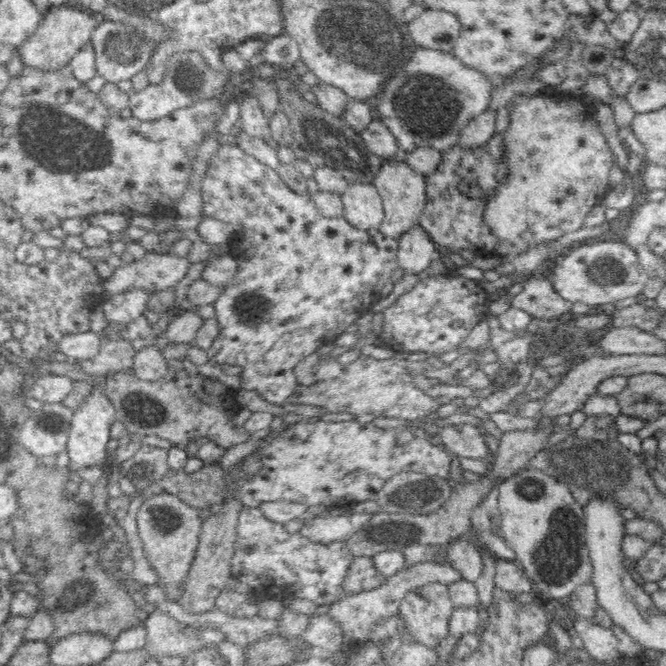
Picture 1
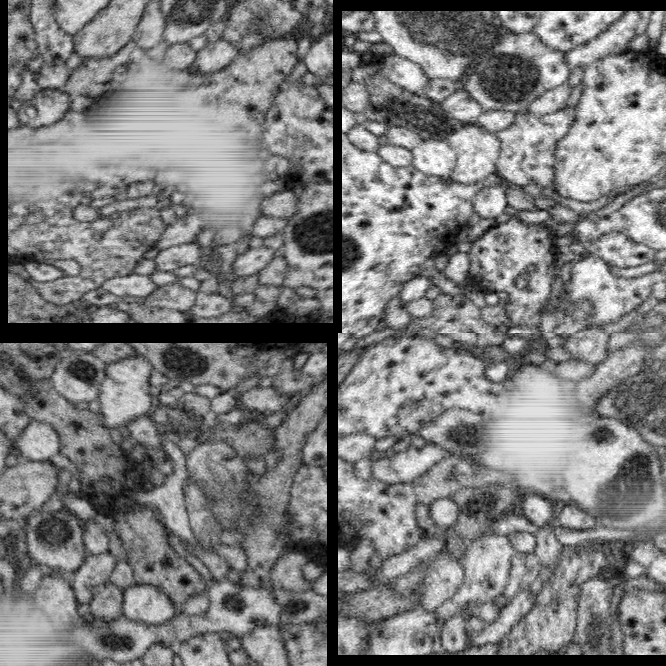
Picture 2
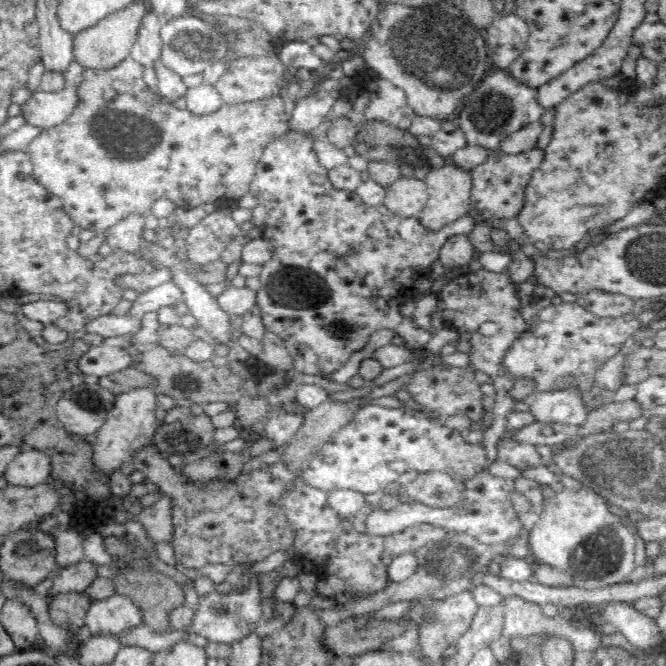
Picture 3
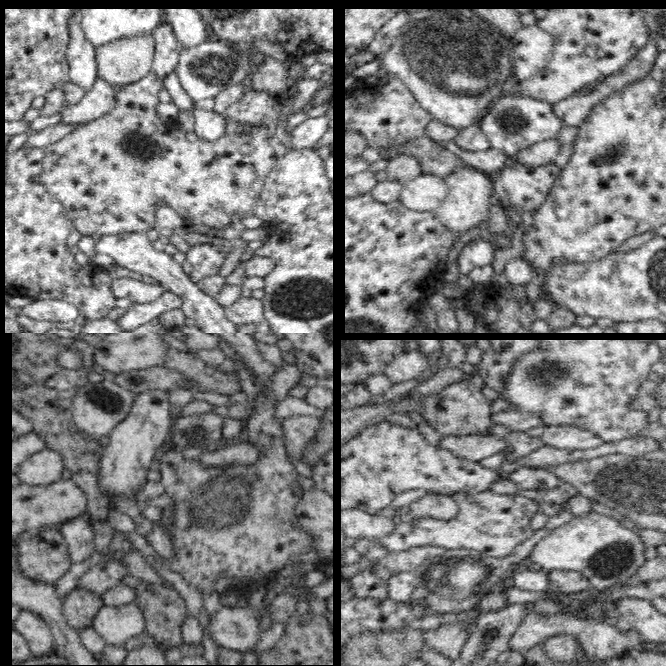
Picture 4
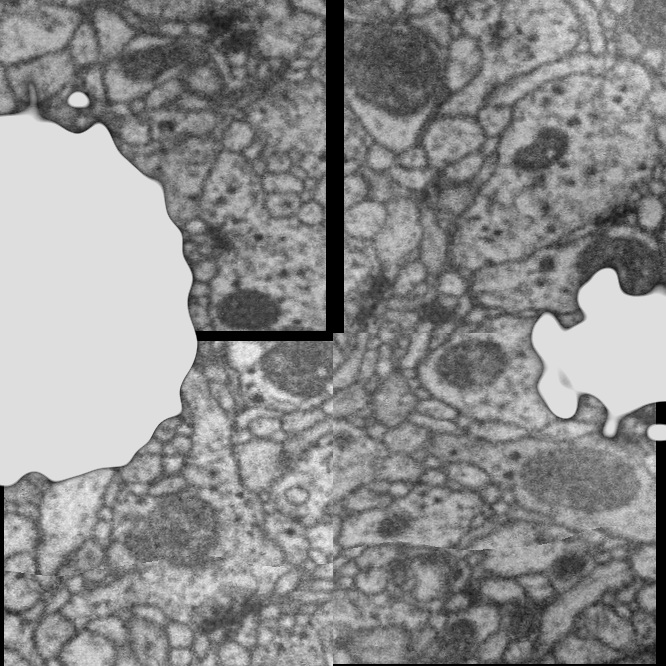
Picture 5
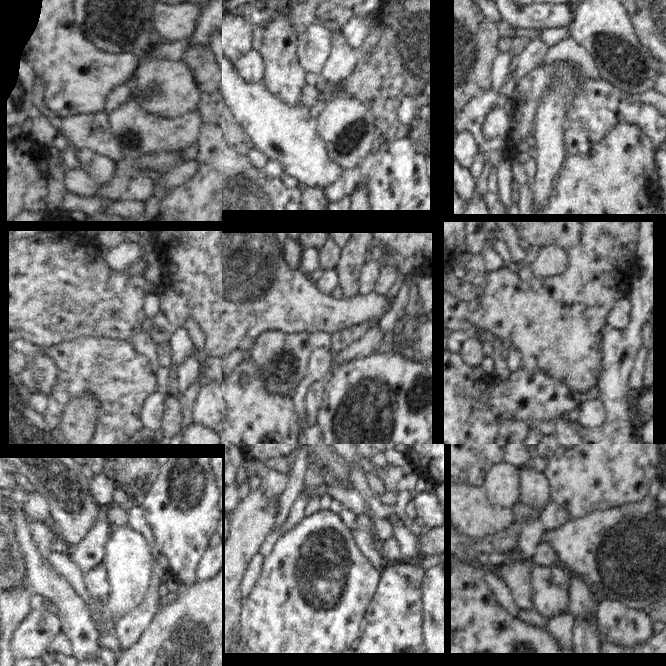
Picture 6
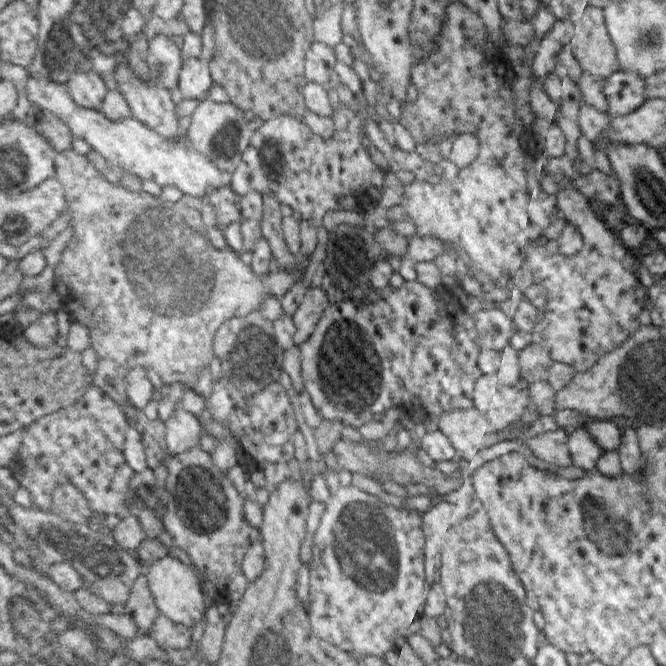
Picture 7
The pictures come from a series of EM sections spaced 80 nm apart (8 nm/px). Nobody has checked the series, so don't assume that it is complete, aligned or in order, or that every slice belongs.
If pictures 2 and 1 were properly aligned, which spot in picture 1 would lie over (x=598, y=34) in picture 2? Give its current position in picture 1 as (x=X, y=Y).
(x=518, y=65)

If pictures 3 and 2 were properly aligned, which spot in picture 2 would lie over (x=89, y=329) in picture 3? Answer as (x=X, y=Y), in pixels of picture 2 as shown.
(x=99, y=290)

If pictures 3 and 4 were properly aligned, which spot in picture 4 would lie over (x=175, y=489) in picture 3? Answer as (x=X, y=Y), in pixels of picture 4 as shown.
(x=185, y=486)

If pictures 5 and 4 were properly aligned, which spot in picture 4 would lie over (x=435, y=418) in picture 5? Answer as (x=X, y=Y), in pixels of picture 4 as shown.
(x=504, y=430)

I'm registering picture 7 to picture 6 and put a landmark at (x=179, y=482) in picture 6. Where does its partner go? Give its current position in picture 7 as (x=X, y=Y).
(x=194, y=499)

